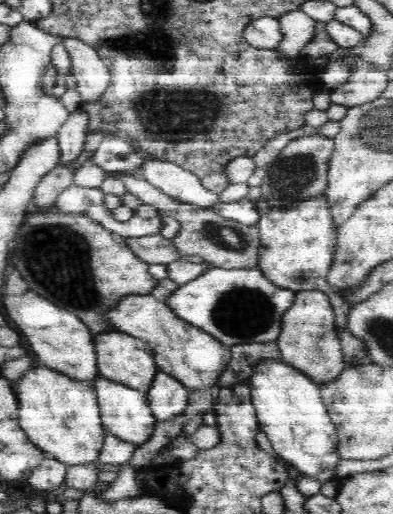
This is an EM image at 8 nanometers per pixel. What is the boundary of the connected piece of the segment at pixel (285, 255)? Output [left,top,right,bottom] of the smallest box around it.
[255,192,354,330]

